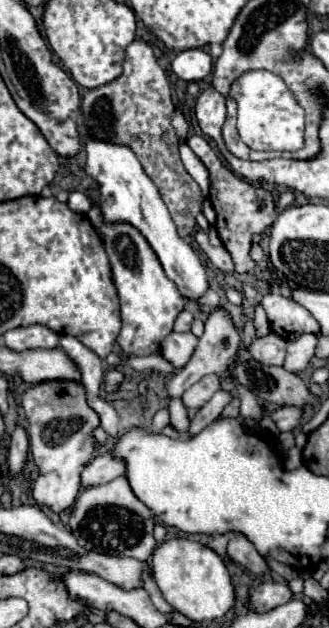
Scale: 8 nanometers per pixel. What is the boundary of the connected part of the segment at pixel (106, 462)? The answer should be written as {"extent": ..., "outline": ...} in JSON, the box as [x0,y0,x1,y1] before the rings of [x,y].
{"extent":[81,453,125,487],"outline":[[[107,453],[87,463],[81,481],[83,481],[83,487],[91,487],[91,485],[107,483],[121,473],[125,473],[125,461],[121,457],[115,457],[113,453]]]}

